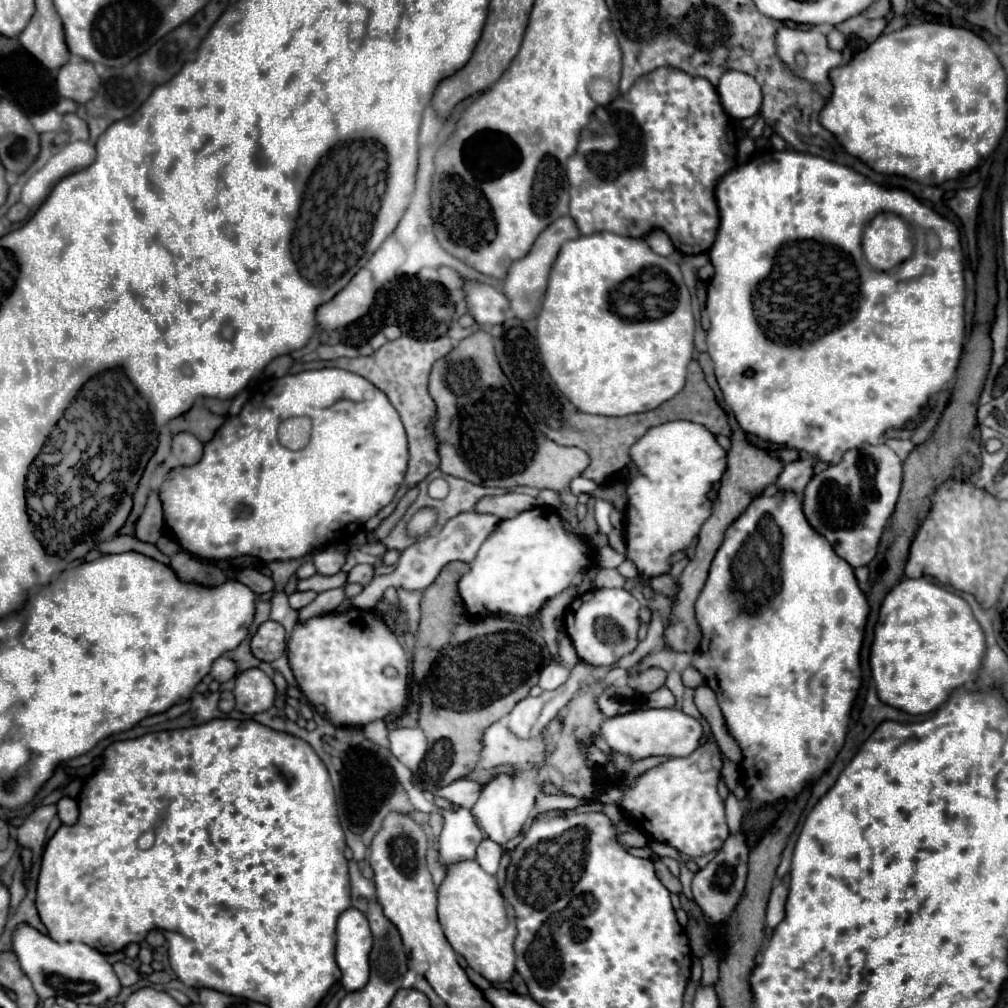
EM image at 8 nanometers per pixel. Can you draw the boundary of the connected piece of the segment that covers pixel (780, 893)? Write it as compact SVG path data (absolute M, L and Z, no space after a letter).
M776 884L772 888L770 902L768 902L768 912L766 912L766 924L770 928L776 928L776 924L780 924L780 920L784 918L786 898L788 898L788 886L786 884Z

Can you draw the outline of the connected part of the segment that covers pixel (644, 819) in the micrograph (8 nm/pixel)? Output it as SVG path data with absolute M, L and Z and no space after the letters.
M706 742L700 748L696 748L690 756L686 758L670 758L664 764L644 772L634 786L626 788L626 796L622 806L636 818L638 828L644 828L648 836L652 836L658 842L674 846L678 852L686 856L704 856L708 852L716 852L724 840L728 838L730 830L726 826L726 816L724 816L724 804L718 796L718 780L720 780L720 768L722 768L722 758L720 758L720 748L716 742Z

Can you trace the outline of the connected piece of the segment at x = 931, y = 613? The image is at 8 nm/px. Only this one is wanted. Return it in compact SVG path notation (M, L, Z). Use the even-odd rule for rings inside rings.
M904 578L886 594L874 628L870 668L877 694L882 702L904 712L928 714L948 700L948 692L952 688L974 680L974 672L982 664L984 650L984 632L976 622L970 604L962 596L926 578Z

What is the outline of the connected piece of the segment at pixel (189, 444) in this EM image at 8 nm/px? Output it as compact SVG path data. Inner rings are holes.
M180 432L172 440L172 456L176 458L178 466L192 466L202 456L202 442L192 436L190 432Z

